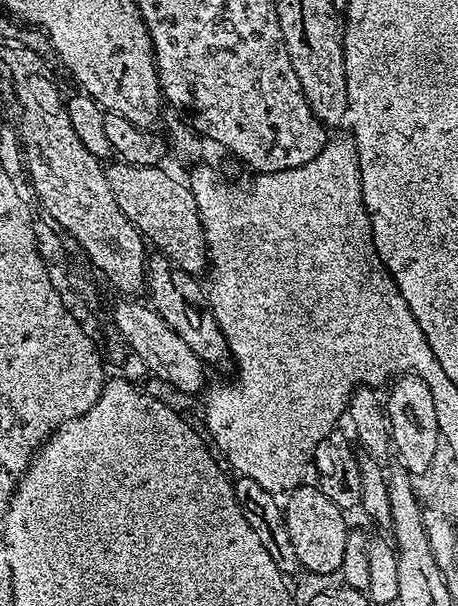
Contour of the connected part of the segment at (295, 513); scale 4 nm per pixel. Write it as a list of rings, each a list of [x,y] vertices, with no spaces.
[[[303,482],[285,497],[284,515],[288,542],[292,542],[292,550],[296,550],[299,565],[308,572],[334,576],[344,559],[347,513],[338,508],[332,498],[325,496],[318,486]]]

